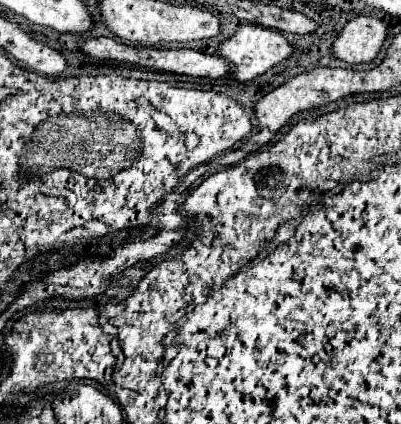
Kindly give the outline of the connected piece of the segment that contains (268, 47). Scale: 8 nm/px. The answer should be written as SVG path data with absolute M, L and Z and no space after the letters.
M240 23L238 29L234 31L234 35L220 41L218 47L216 47L216 57L222 57L222 59L226 59L228 63L234 65L232 75L238 81L250 81L250 79L262 75L270 67L284 61L290 53L292 53L292 47L280 31L260 27L260 25L250 25L250 23Z

